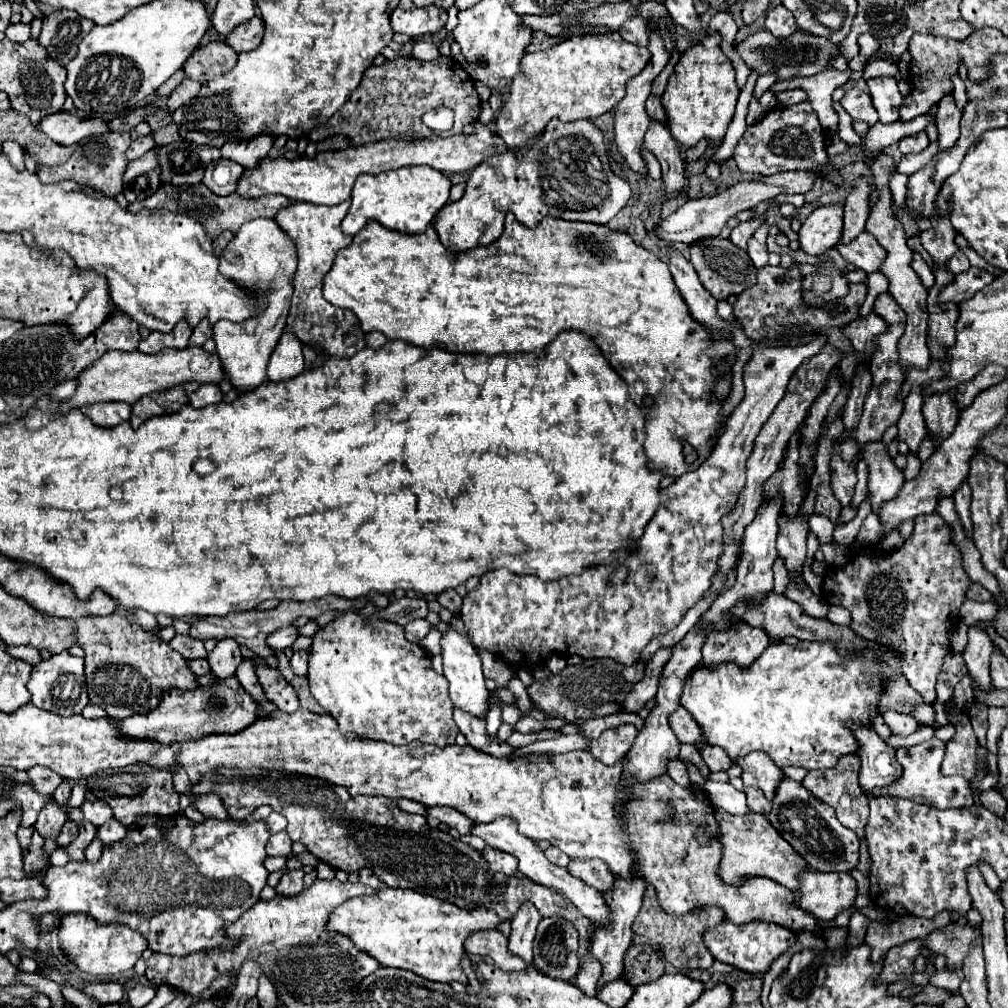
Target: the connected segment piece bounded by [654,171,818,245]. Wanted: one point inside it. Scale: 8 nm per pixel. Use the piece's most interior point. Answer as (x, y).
(697, 219)

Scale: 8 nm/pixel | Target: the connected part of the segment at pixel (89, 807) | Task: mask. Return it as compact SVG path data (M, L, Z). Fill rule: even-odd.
M84 801L80 809L82 809L86 821L90 821L90 823L96 825L96 827L100 827L100 825L106 823L108 819L112 819L110 805L104 803L104 801L96 801L96 803L92 803L92 801Z

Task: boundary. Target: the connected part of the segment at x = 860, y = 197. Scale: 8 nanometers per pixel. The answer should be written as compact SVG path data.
M864 177L856 179L852 185L852 193L844 205L844 233L840 243L852 243L866 225L868 219L868 195L870 195L870 185Z

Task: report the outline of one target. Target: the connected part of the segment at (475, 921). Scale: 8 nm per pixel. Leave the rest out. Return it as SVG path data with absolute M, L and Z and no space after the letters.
M382 885L374 895L354 897L336 907L330 913L326 929L348 937L358 951L368 953L382 967L406 969L430 981L458 981L468 985L460 969L460 957L464 955L462 943L472 931L496 929L498 923L498 915L486 907L460 909L430 895Z

